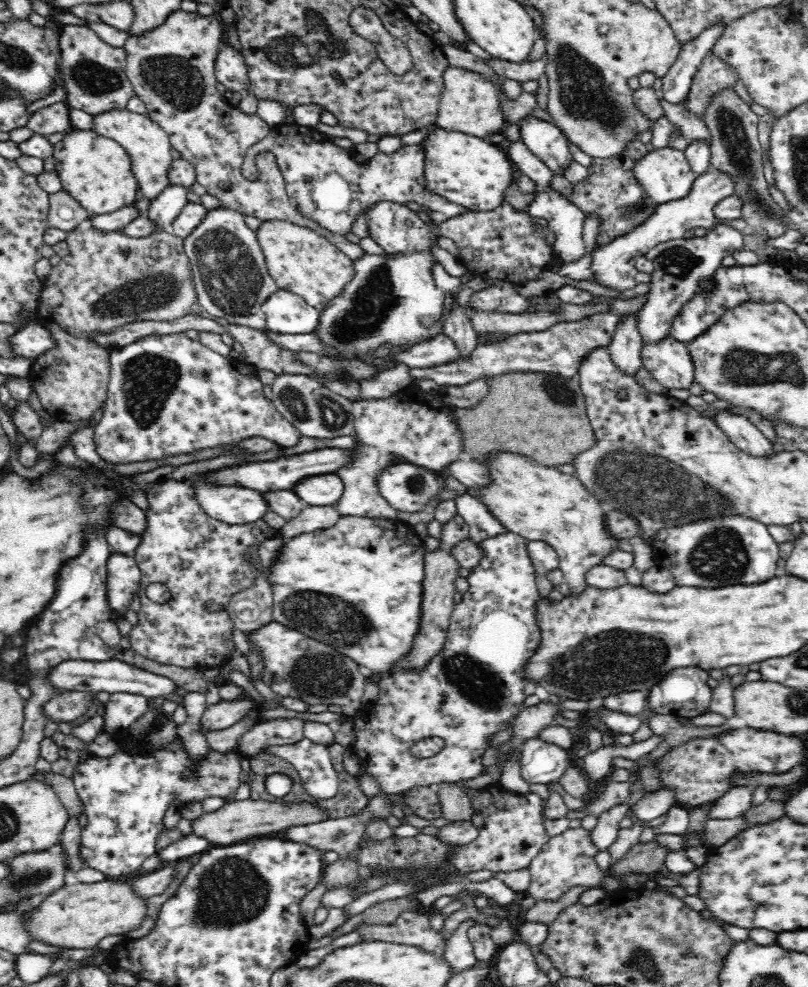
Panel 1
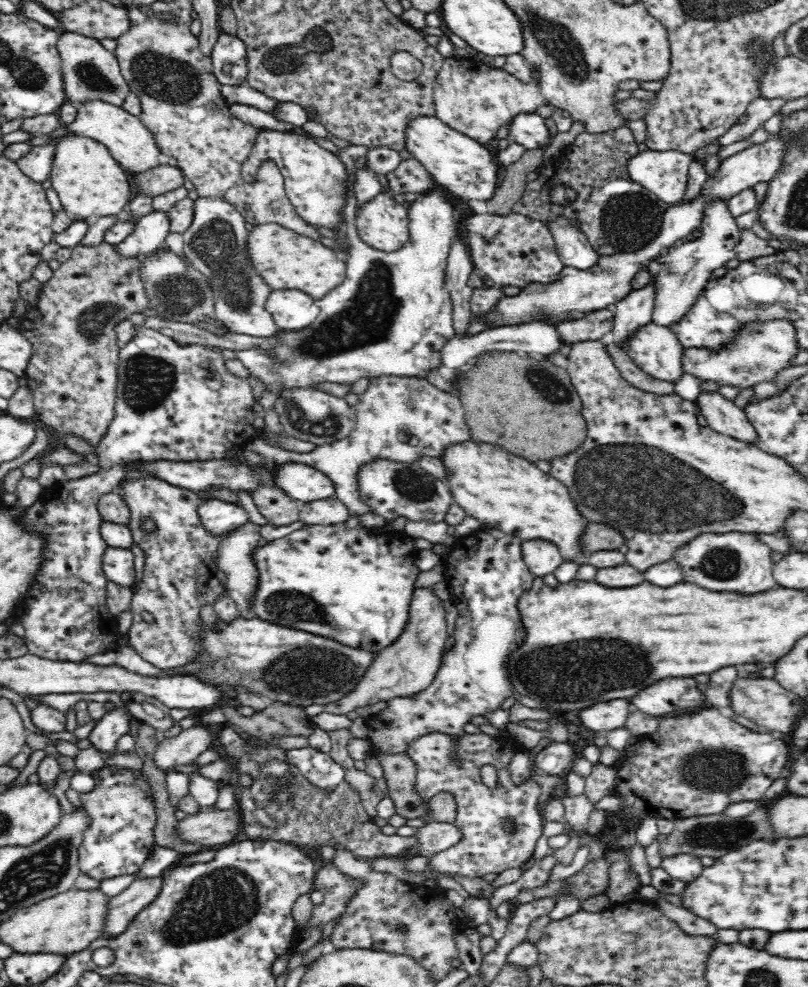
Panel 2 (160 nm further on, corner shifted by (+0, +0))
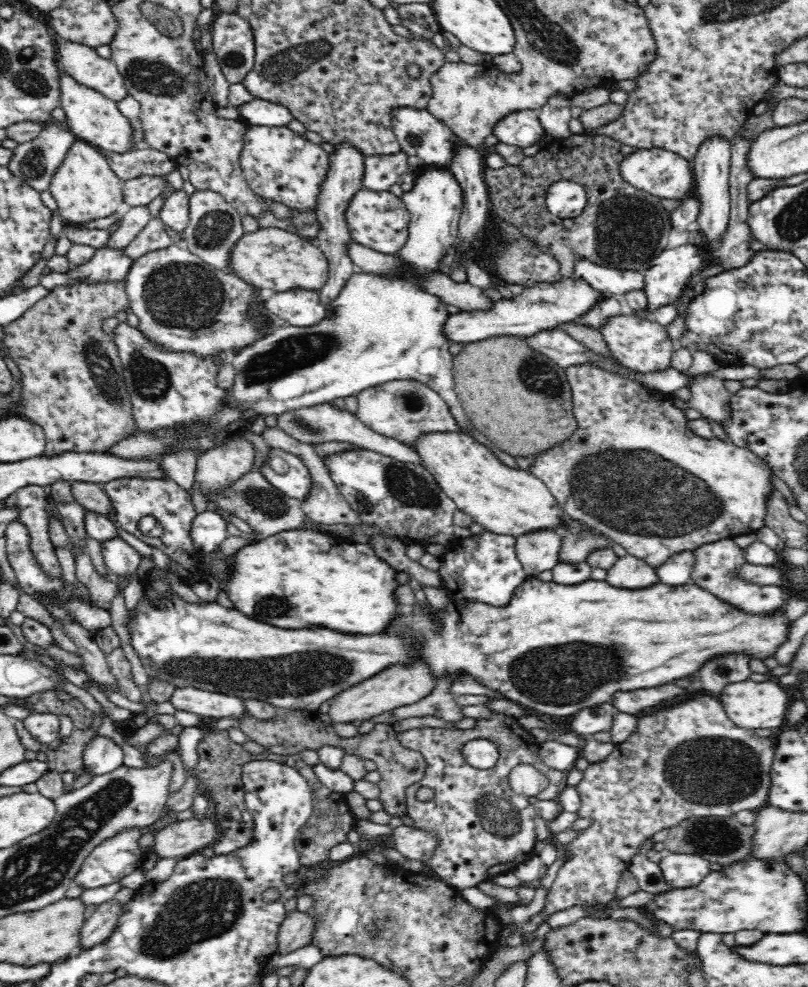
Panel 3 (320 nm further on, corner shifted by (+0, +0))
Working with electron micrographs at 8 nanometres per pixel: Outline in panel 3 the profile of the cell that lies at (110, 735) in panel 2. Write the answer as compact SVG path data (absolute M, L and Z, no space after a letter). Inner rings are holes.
M98 734L86 745L83 752L82 771L88 775L102 776L118 770L123 764L123 752L110 738Z

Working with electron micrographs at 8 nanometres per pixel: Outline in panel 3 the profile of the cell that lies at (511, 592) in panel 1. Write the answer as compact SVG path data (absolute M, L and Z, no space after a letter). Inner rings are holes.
M484 531L464 539L454 539L440 557L442 566L438 574L447 598L461 603L464 598L484 602L492 606L506 606L516 588L528 575L516 556L516 537Z

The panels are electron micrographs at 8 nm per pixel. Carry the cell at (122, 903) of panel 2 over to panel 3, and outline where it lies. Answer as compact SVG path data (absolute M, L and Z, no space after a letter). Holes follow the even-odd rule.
M104 902L97 906L96 911L88 917L82 928L80 928L80 938L78 938L78 950L89 949L101 942L104 942L121 916L123 906L118 902Z

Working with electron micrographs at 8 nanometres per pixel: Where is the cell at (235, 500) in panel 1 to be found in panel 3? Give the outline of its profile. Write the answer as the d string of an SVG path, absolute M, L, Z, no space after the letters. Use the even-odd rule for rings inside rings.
M203 508L201 513L195 516L190 528L194 549L204 554L216 551L228 535L226 520L214 509Z

